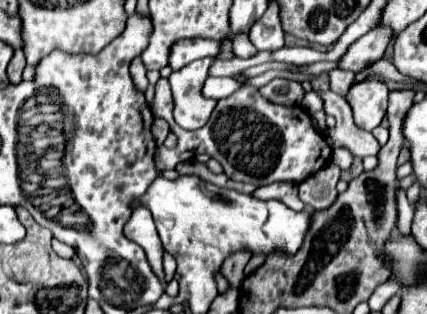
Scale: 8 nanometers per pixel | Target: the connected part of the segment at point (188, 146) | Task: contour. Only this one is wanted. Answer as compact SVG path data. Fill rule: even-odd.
M159 78L151 108L155 116L169 122L171 130L177 134L178 139L176 147L168 153L163 153L163 149L156 149L154 162L160 172L174 169L178 163L192 161L197 154L207 152L223 166L223 172L229 178L233 178L237 172L239 182L251 182L259 186L271 182L299 184L331 160L331 148L325 142L325 138L317 130L313 130L311 116L305 108L273 104L265 96L261 96L255 86L249 84L243 84L229 98L219 100L209 122L195 132L183 130L175 124L173 98L167 78ZM319 158L321 158L321 166L319 166Z

